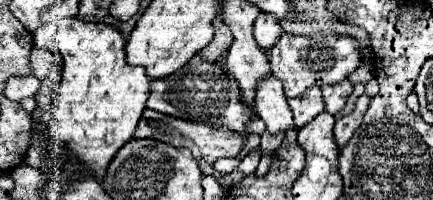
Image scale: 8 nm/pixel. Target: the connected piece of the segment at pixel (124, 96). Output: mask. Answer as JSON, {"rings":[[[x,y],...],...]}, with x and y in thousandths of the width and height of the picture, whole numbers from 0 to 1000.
{"rings":[[[152,90],[134,120],[92,130],[92,240],[115,260],[139,260],[148,300],[148,390],[120,500],[120,610],[111,625],[113,675],[129,735],[150,730],[171,765],[171,785],[194,820],[222,890],[236,890],[259,810],[259,780],[309,680],[314,620],[337,540],[337,500],[346,480],[346,390],[333,340],[296,330],[286,260],[286,180],[254,140],[249,120],[194,110],[185,90]]]}

